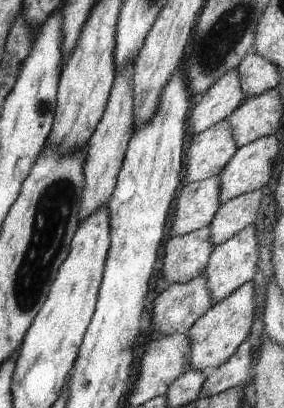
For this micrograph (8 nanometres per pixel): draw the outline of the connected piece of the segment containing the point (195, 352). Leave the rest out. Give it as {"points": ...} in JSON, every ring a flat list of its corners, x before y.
{"points":[[253,281,245,282,237,291,228,295,223,301,216,303,209,311,202,315,185,334,190,339,190,367,202,372,223,365,237,348,249,338,249,330,255,319,255,299]]}

